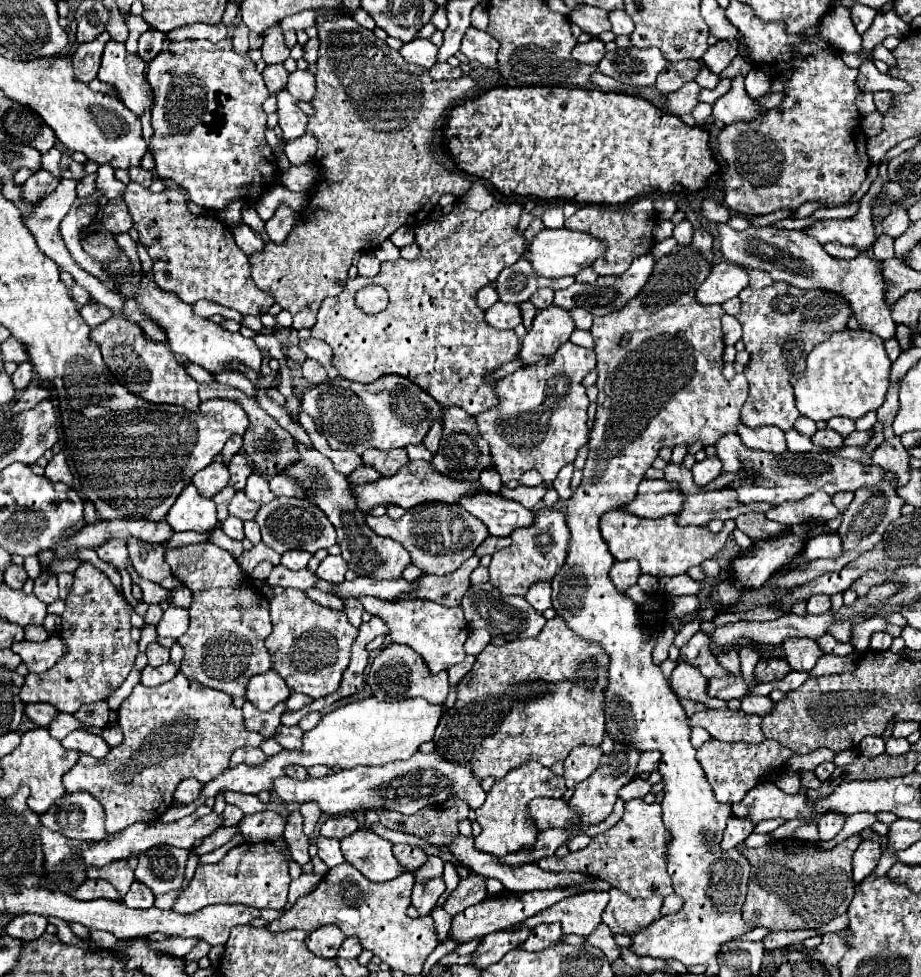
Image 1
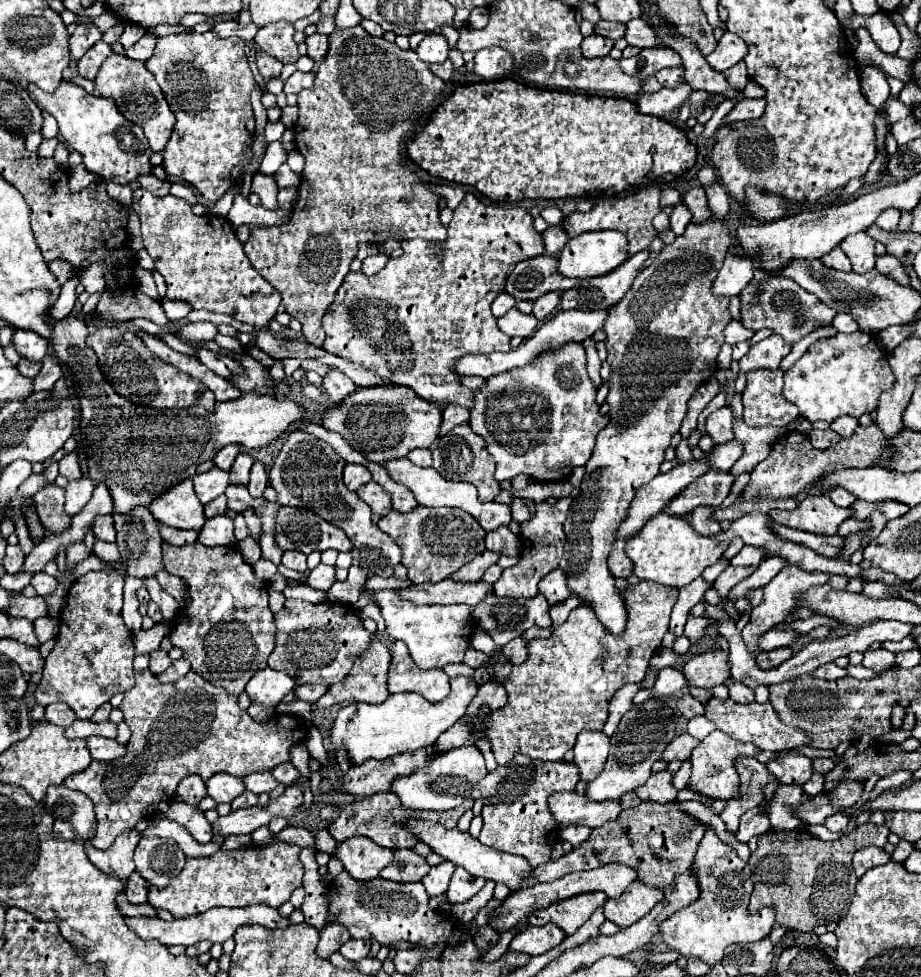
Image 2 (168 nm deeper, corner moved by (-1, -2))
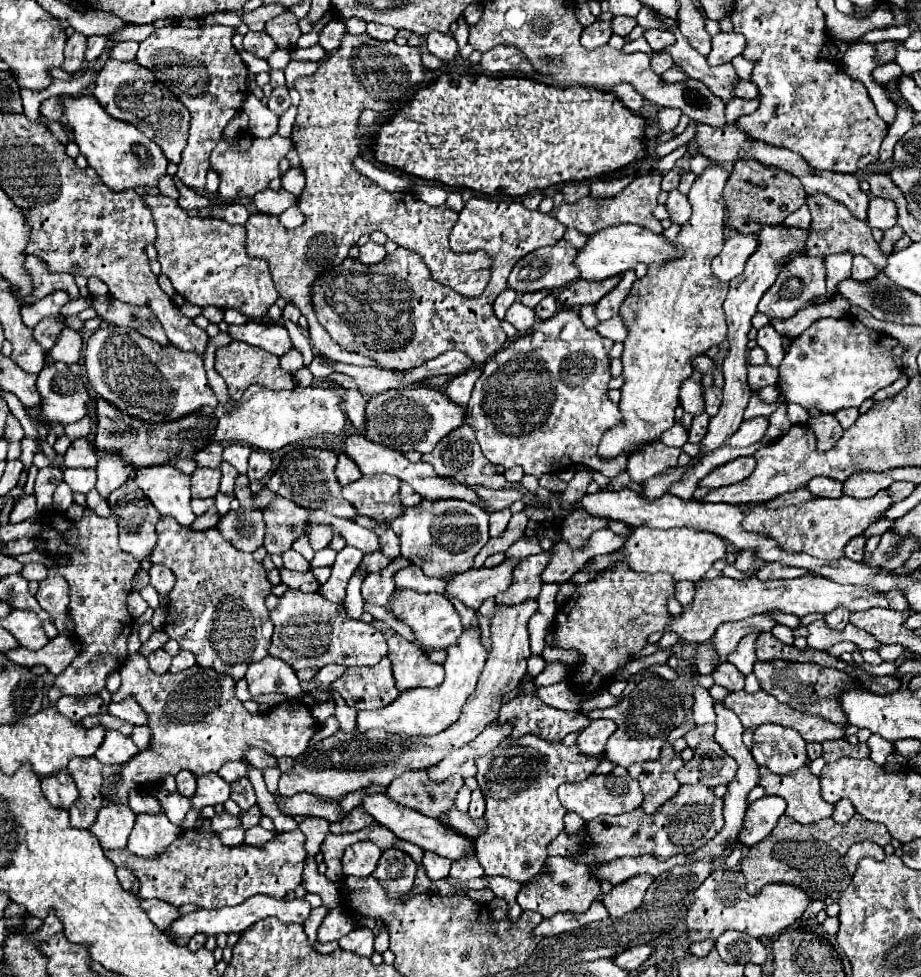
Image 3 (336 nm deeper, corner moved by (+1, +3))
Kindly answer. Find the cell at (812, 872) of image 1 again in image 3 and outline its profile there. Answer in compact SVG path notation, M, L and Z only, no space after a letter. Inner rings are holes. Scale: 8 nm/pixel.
M783 814L773 832L759 844L751 846L749 852L743 856L741 874L745 876L745 888L749 894L757 894L767 884L785 882L801 886L809 892L809 896L833 904L839 900L839 896L851 882L843 856L855 842L865 840L875 842L881 847L891 842L885 826L881 826L879 822L869 822L859 814L855 814L847 824L837 824L833 822L833 818L825 818L821 822L811 824L799 824ZM811 886L815 886L815 892L811 890Z

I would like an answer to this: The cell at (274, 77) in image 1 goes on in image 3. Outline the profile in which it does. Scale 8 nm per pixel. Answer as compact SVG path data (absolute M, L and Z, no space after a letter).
M247 32L243 38L243 48L257 54L259 58L269 58L269 54L277 48L273 38L267 32Z

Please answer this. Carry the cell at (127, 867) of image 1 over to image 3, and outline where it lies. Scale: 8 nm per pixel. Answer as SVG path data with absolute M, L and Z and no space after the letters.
M109 802L97 812L97 820L89 832L99 838L103 848L125 848L127 836L133 830L133 822L135 814L127 804Z

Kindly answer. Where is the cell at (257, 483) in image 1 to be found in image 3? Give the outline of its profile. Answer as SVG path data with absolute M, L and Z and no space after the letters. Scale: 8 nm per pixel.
M253 450L249 456L249 470L247 470L249 480L263 480L269 474L271 464L273 464L273 460L271 460L269 452Z

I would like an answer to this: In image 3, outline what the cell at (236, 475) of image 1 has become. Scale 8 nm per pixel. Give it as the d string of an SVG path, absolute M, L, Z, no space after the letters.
M229 444L223 450L223 460L227 460L233 468L237 468L237 472L245 474L247 472L247 458L251 454L251 446L245 444Z

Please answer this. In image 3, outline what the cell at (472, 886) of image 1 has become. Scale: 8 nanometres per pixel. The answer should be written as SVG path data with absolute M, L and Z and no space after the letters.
M459 858L451 866L451 878L455 880L471 880L471 878L481 878L483 870L477 858Z

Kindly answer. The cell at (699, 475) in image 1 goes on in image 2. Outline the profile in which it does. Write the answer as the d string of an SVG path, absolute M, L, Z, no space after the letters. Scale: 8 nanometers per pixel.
M737 439L717 445L711 453L711 469L713 471L729 471L733 467L733 463L741 457L741 453L743 453L743 445Z

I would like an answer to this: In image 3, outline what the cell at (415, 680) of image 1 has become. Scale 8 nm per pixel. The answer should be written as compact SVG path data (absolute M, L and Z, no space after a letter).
M391 636L387 640L389 644L389 660L393 668L393 676L397 680L397 688L411 690L411 688L435 688L443 682L443 666L431 662L423 650L401 638L401 636Z

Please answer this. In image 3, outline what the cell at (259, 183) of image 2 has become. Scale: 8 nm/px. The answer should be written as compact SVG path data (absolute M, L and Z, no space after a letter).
M275 134L267 140L255 138L247 152L239 152L237 142L227 144L221 138L219 146L215 146L215 150L211 154L211 170L215 170L219 174L219 180L221 180L219 200L227 202L227 200L235 200L241 196L255 196L257 192L263 192L269 186L269 182L279 176L279 162L281 162L281 158L285 158L285 154L291 148L293 148L291 138L281 138L279 134Z

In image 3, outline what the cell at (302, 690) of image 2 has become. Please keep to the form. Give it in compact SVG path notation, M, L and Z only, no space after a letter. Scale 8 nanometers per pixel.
M325 666L325 668L321 668L321 670L317 672L317 676L315 676L313 680L315 680L319 686L327 686L327 684L331 684L333 680L337 680L345 670L347 670L345 666Z

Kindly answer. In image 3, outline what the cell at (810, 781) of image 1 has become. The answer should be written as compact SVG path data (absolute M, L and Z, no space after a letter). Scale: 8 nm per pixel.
M761 724L753 730L751 754L757 764L767 766L775 774L789 774L805 766L805 740L793 728L777 724Z

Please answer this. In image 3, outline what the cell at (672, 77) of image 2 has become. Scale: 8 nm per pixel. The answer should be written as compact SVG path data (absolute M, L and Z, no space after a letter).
M657 52L651 56L651 68L657 72L657 74L663 74L665 70L669 70L671 66L675 66L673 58L667 54L667 52Z

